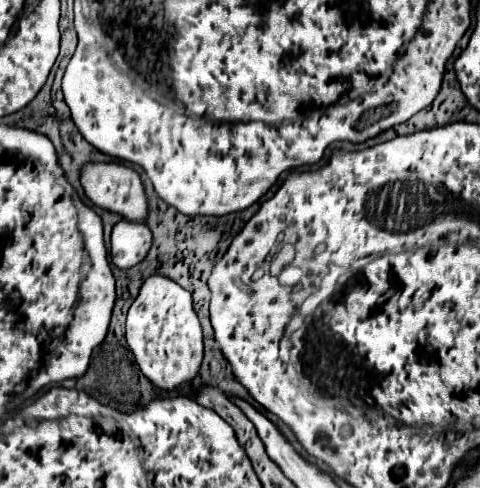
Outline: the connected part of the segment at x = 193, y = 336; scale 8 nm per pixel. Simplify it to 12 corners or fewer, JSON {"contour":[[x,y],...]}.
{"contour":[[149,276],[127,312],[141,372],[171,392],[203,362],[191,294]]}

